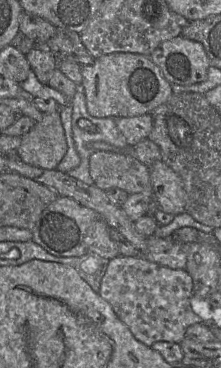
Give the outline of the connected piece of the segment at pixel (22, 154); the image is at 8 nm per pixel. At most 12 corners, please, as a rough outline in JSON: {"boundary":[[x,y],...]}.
{"boundary":[[60,113],[21,136],[17,156],[55,169],[67,151]]}

